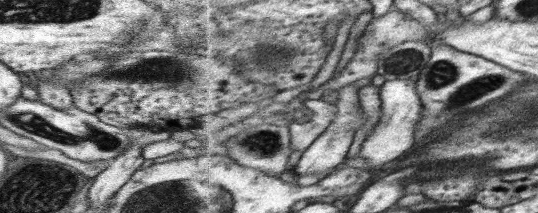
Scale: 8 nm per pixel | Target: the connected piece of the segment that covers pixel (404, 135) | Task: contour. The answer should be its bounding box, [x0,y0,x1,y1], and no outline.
[360,79,423,171]

